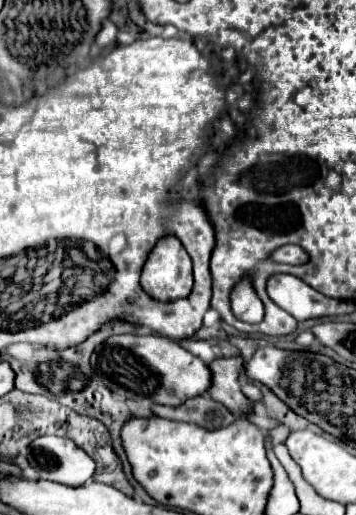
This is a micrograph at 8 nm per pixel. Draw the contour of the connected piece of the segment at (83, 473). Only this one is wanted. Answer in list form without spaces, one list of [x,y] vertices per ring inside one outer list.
[[[39,437],[27,449],[31,467],[39,471],[39,479],[79,487],[87,483],[95,471],[93,459],[83,453],[71,439]]]

